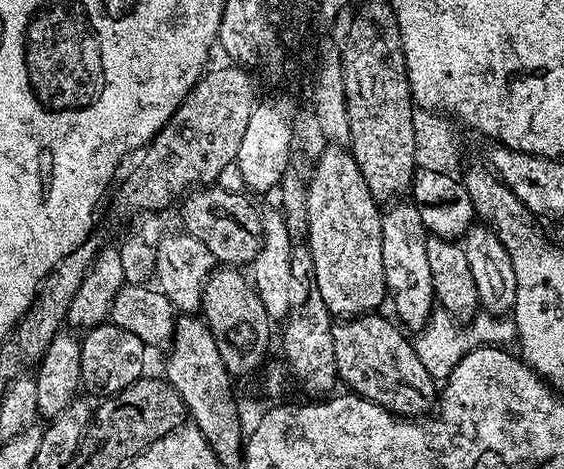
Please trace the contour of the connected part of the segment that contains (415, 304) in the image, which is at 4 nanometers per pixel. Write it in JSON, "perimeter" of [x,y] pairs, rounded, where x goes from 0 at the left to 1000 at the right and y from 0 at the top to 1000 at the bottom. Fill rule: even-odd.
{"perimeter":[[[700,431],[677,454],[677,550],[683,567],[683,601],[688,625],[700,631],[700,665],[706,689],[720,701],[741,704],[764,684],[775,657],[768,584],[757,539],[761,501],[746,473],[743,439],[734,431]]]}

